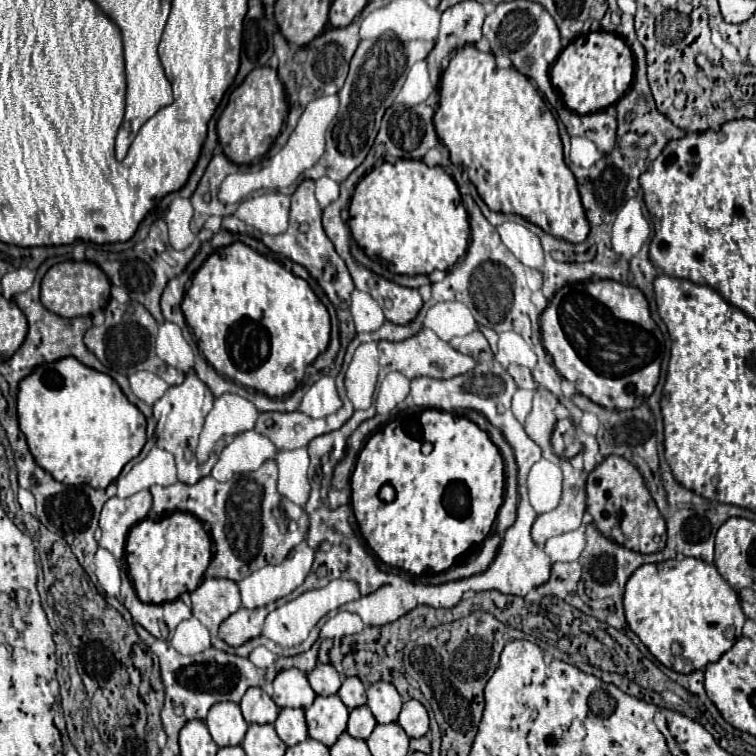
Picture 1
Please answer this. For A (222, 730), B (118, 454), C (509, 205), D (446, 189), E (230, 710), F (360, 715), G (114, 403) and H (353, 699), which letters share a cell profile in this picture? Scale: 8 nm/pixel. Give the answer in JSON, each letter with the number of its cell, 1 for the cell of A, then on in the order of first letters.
{"A":1,"B":2,"C":3,"D":4,"E":1,"F":5,"G":2,"H":6}

